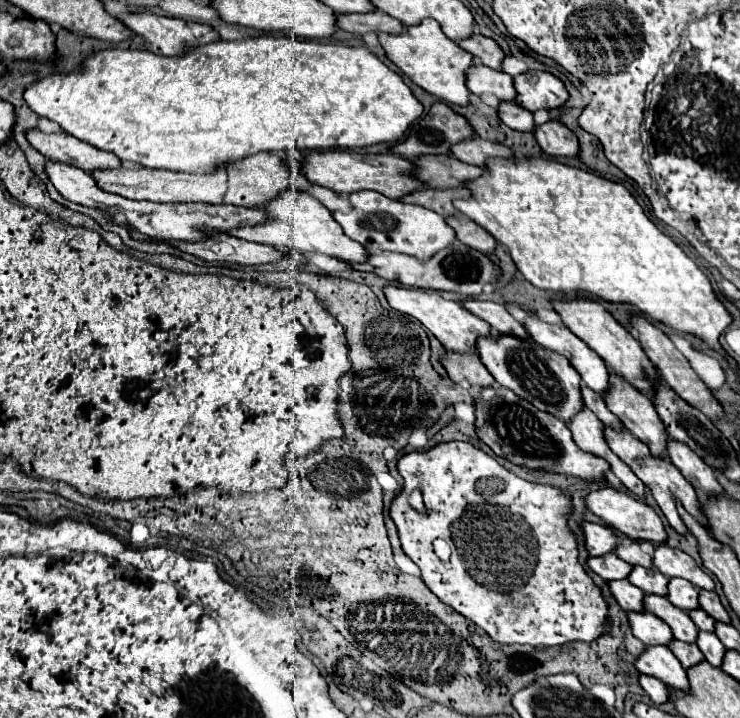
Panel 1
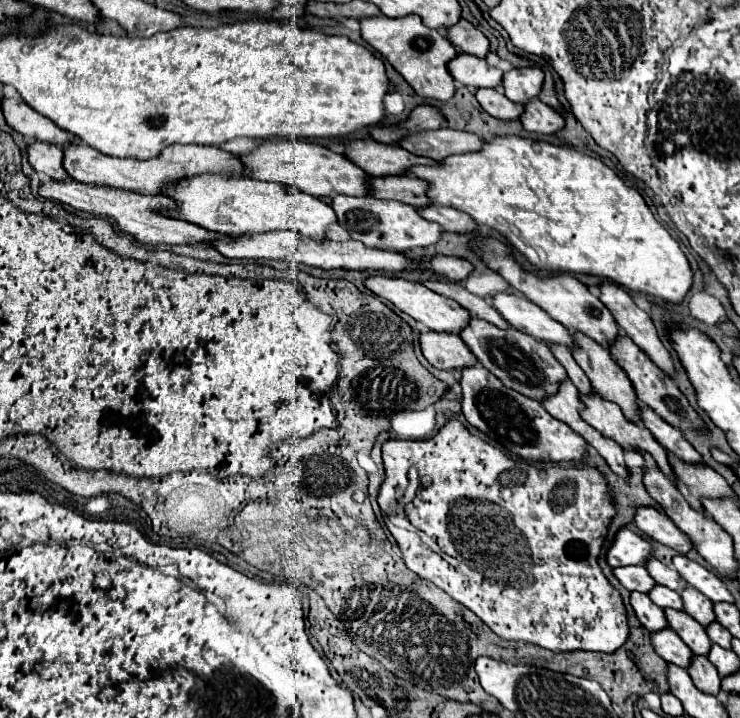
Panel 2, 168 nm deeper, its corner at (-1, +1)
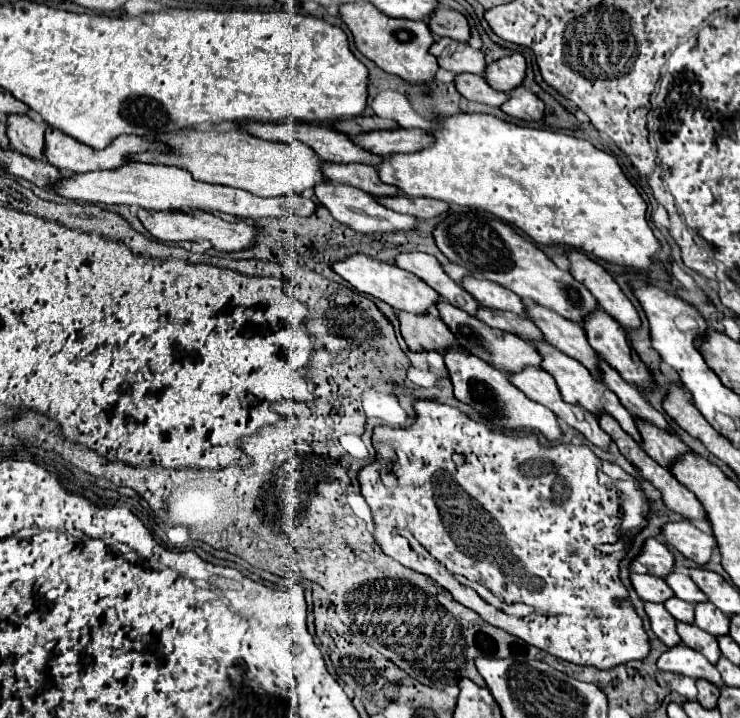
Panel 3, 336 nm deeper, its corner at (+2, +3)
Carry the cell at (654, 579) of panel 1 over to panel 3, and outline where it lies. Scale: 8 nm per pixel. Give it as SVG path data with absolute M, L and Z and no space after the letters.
M672 598L668 600L668 604L664 604L666 610L678 620L678 622L684 622L684 624L694 624L694 604L688 604L680 598Z

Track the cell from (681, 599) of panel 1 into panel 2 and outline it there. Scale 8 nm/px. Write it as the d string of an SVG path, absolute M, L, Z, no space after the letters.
M685 586L683 590L679 590L679 596L683 600L683 610L693 616L699 624L707 626L715 620L715 614L711 610L713 602L709 598L703 598L703 594L699 594L697 590L691 590L691 586Z

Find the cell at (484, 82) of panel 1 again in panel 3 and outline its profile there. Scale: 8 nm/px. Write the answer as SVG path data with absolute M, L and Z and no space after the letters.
M440 38L430 46L430 54L436 56L438 66L444 70L450 70L454 74L472 72L472 74L484 74L486 60L484 54L470 44L462 44L458 40Z

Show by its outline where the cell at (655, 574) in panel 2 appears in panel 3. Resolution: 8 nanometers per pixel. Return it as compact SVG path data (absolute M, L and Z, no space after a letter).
M674 572L672 576L666 576L666 582L680 600L686 600L686 602L692 602L692 604L694 602L696 604L708 602L704 592L700 592L700 588L696 588L696 584L692 584L692 578L688 578L688 576L682 576L682 574Z

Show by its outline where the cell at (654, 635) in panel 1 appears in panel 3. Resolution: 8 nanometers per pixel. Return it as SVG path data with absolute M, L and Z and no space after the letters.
M678 644L676 648L670 648L668 652L664 652L658 660L658 668L668 670L668 672L678 672L678 674L690 676L694 680L708 680L710 684L714 684L718 688L724 686L716 666L710 664L700 652L684 646L684 644Z

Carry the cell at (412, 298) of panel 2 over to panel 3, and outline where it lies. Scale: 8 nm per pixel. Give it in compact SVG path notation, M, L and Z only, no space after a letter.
M352 254L346 260L338 260L330 266L338 276L342 276L346 282L350 282L358 292L374 296L378 300L384 300L386 304L390 304L394 310L404 310L404 312L432 312L432 308L436 306L438 298L436 292L432 288L428 288L428 284L424 284L418 276L396 268L394 264L386 264L382 260L370 258L366 254Z

